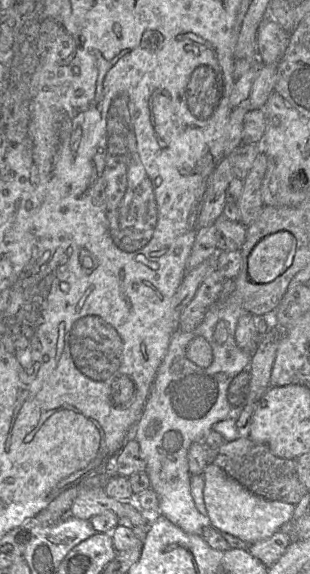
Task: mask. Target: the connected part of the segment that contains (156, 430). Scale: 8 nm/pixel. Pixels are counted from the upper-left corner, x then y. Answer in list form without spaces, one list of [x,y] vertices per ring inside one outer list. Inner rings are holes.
[[[226,279],[219,299],[208,309],[203,321],[191,332],[179,329],[174,332],[167,354],[157,370],[142,416],[130,437],[139,443],[150,488],[158,495],[159,513],[189,534],[201,535],[210,521],[198,511],[191,494],[188,449],[193,442],[202,441],[215,423],[234,415],[227,391],[232,380],[248,369],[252,357],[252,354],[239,348],[235,341],[238,320],[249,313],[239,304],[230,302],[229,296],[234,288],[234,279]],[[221,321],[227,323],[228,338],[223,344],[217,344],[214,330]],[[197,336],[205,338],[212,348],[213,361],[207,368],[197,366],[186,357],[190,341]]]

